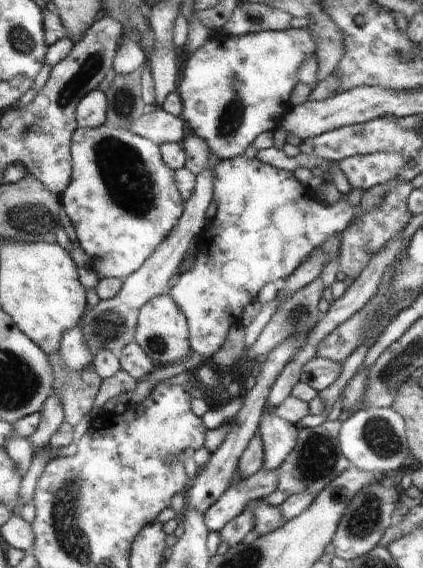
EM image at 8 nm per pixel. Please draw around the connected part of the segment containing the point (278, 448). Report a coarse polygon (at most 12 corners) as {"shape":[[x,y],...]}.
{"shape":[[265,410],[259,433],[265,466],[275,471],[296,442],[297,428]]}

